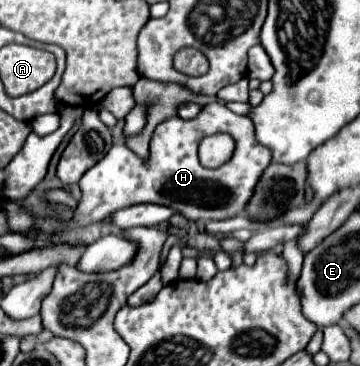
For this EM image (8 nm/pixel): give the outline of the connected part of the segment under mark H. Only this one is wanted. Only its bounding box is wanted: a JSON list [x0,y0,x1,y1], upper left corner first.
[28,102,272,240]

